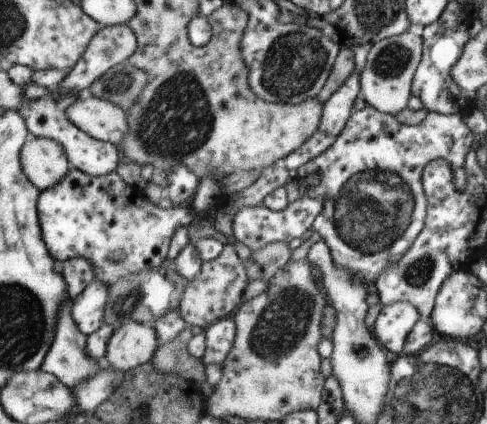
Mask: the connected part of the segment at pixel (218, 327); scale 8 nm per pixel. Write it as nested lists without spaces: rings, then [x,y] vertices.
[[[230,316],[219,320],[209,325],[203,332],[206,336],[207,348],[202,362],[206,367],[210,364],[220,364],[224,367],[228,354],[235,345],[237,335],[235,317]]]

